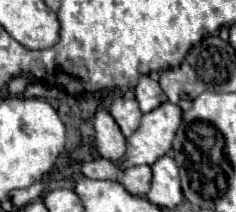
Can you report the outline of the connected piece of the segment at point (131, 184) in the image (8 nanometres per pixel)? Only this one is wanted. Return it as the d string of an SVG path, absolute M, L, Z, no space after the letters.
M137 165L137 167L129 167L123 171L123 187L131 193L131 195L147 195L149 191L149 183L151 183L151 167L149 165Z

